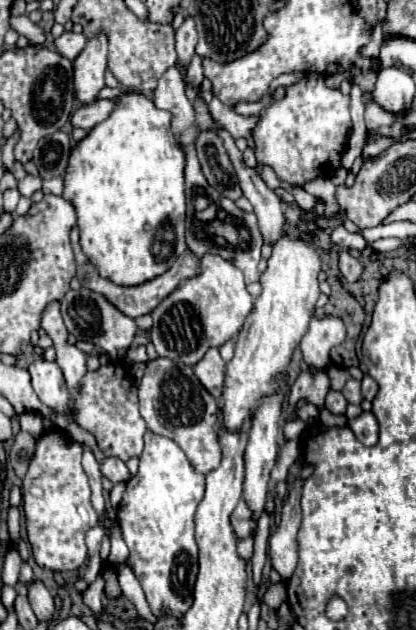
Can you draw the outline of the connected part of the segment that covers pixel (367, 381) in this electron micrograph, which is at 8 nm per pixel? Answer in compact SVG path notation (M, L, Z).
M364 376L364 378L362 378L362 396L364 396L366 400L374 400L376 392L378 392L376 380L370 378L370 376Z

